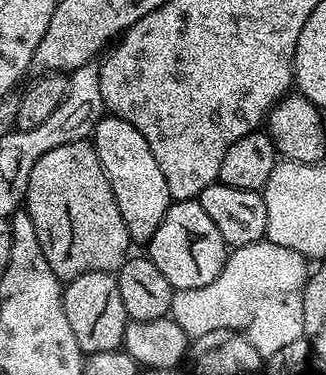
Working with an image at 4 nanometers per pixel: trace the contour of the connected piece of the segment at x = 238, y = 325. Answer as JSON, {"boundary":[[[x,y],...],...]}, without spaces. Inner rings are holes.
{"boundary":[[[262,240],[238,246],[223,264],[223,272],[203,288],[179,290],[171,300],[169,314],[190,339],[216,330],[240,330],[262,356],[279,352],[286,344],[305,338],[303,292],[307,260],[291,248]]]}

